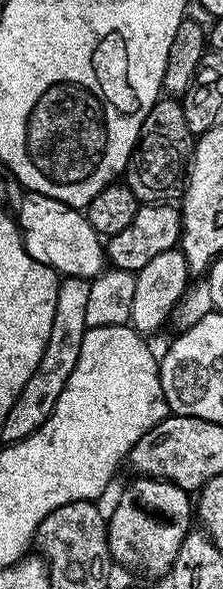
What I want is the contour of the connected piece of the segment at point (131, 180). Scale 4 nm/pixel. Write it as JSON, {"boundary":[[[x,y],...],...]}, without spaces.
{"boundary":[[[164,96],[150,108],[140,129],[140,139],[132,150],[126,171],[126,185],[141,204],[164,204],[182,190],[182,179],[194,153],[194,136],[186,124],[183,105],[175,97]]]}

